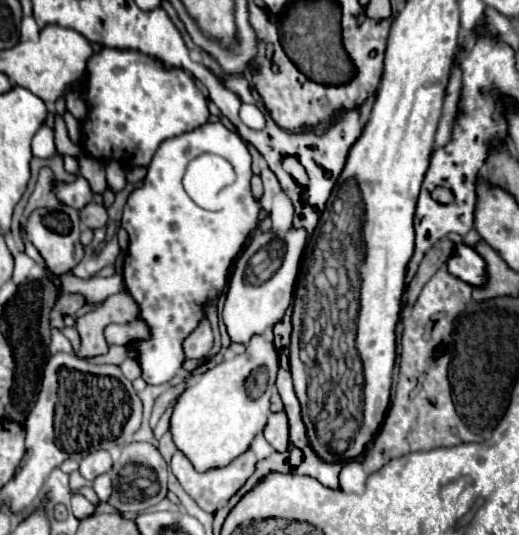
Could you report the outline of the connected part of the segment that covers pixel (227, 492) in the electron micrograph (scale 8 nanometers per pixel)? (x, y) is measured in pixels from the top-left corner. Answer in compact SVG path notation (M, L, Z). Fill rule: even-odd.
M248 450L248 452L244 452L242 456L238 456L232 464L228 464L226 468L210 470L210 472L206 472L206 474L200 474L200 472L196 472L196 470L192 468L190 462L186 462L186 456L184 456L182 452L176 452L176 454L172 456L170 468L172 468L174 476L178 478L178 482L182 484L182 488L186 490L186 494L188 494L190 498L194 498L196 504L198 504L202 510L206 510L206 512L216 512L216 508L228 504L228 500L230 500L230 498L244 486L244 482L252 476L252 472L254 472L254 468L256 468L256 460L254 460L252 450Z

